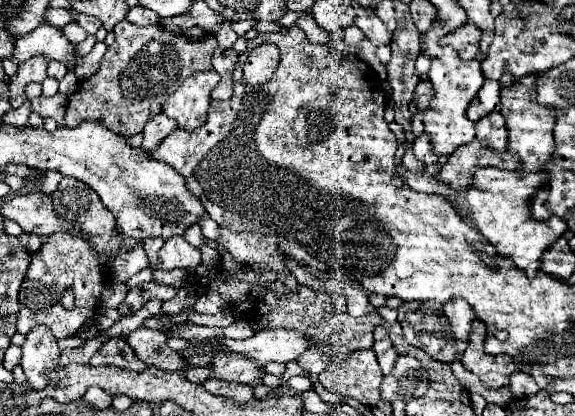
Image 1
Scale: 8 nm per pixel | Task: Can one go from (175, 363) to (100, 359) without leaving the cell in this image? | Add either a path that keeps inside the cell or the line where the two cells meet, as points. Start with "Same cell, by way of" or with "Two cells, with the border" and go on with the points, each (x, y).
Two cells, with the border (126, 339), (127, 344), (134, 350), (136, 357), (139, 358), (141, 362), (144, 362), (146, 364), (146, 367)

